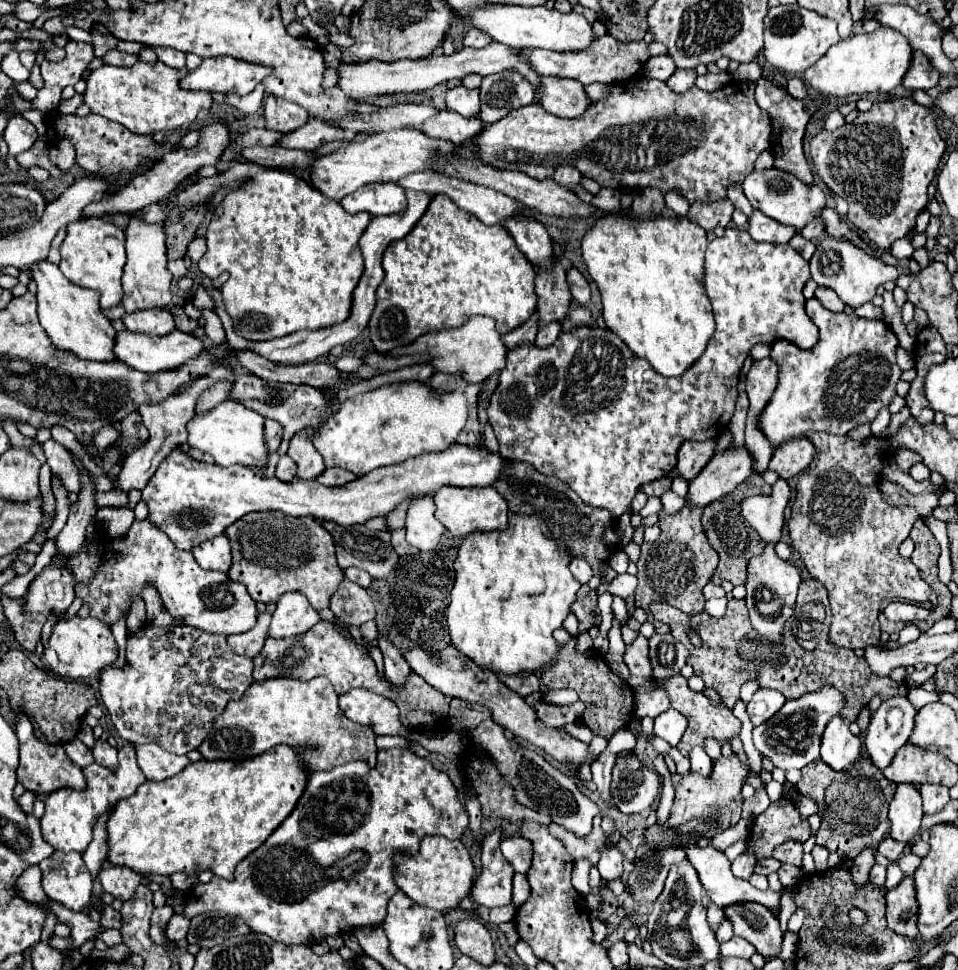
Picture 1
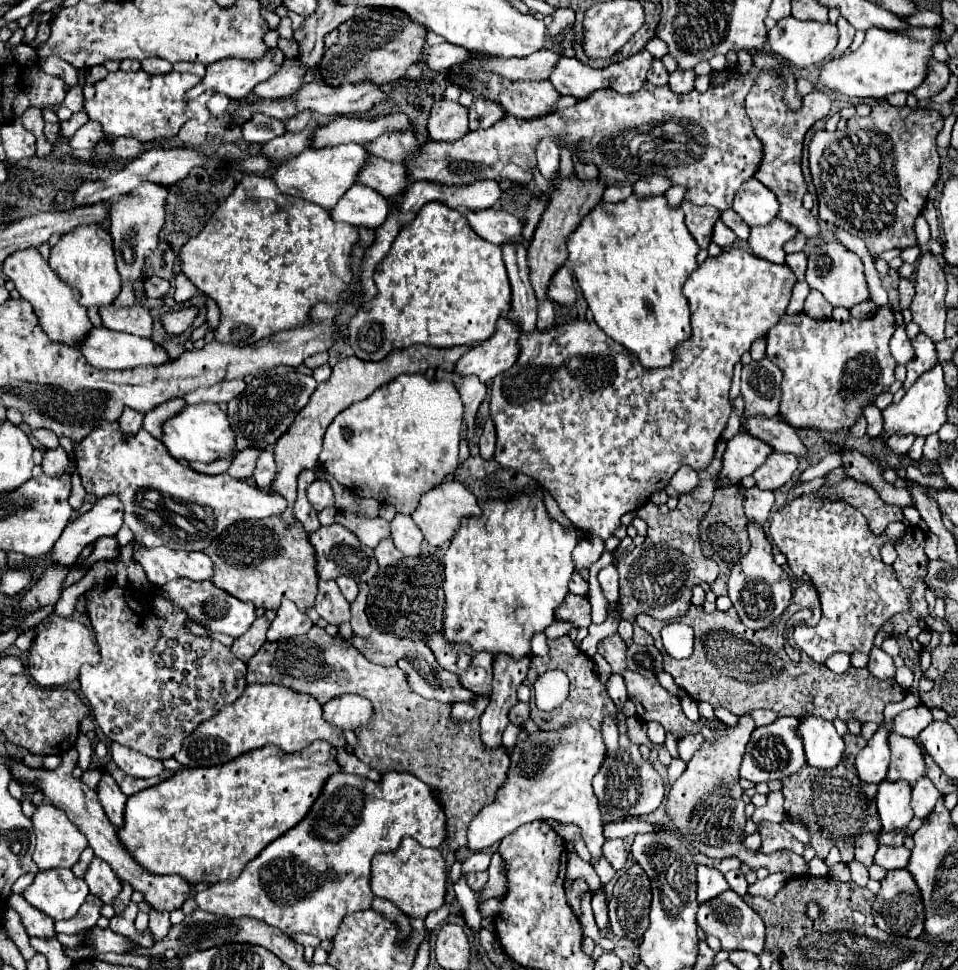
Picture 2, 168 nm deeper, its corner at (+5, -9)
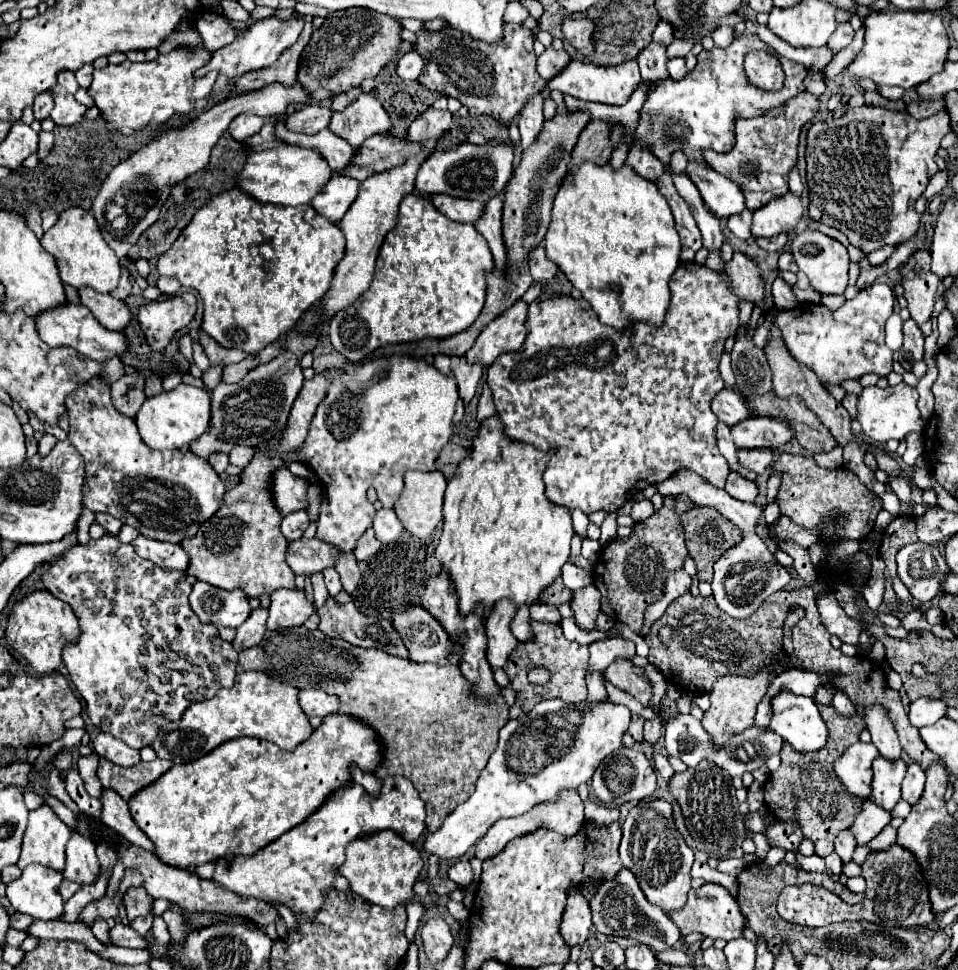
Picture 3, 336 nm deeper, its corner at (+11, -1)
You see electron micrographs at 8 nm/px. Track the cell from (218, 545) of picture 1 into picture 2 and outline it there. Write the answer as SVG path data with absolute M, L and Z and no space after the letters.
M134 546L134 560L142 564L148 580L156 586L162 586L178 576L190 580L208 580L214 576L214 562L208 558L208 554L202 554L200 550L176 552L166 546L152 550L144 546Z

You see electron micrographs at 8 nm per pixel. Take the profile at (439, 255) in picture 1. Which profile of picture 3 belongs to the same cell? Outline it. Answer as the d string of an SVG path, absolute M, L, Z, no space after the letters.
M408 194L400 202L398 222L386 234L378 258L376 258L376 274L370 282L370 288L348 308L336 312L330 320L328 338L342 356L350 362L360 362L368 354L388 344L414 342L424 338L446 338L458 334L472 326L474 318L478 318L484 306L484 270L492 270L492 254L488 244L472 224L460 224L444 214L436 212L428 198Z

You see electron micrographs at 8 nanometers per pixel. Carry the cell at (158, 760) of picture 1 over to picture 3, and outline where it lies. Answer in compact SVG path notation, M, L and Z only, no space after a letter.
M100 732L94 742L94 752L106 760L110 760L112 764L118 764L118 766L132 766L136 762L140 762L140 754L138 750L132 750L128 748L124 742L120 742L118 738L114 738L112 734L104 734Z

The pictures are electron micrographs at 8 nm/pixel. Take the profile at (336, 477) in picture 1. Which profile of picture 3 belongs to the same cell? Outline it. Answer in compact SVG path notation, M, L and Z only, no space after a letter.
M280 466L272 474L272 500L280 516L306 508L306 480L296 478L288 468Z

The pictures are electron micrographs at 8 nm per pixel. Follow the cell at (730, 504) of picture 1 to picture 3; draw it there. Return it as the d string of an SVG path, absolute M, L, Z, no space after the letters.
M696 506L690 512L684 512L684 516L680 516L682 528L684 528L684 538L686 538L686 548L688 554L692 556L696 568L698 568L698 578L712 582L712 564L732 546L736 546L742 538L742 530L732 524L730 520L726 520L716 508L702 508Z

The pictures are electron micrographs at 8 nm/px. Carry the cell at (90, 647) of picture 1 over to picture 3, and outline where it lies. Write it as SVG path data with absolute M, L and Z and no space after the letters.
M36 590L28 594L24 600L20 600L8 616L4 638L12 650L16 650L20 656L24 656L34 672L38 674L52 674L62 664L62 648L68 642L74 642L80 634L80 628L76 624L76 618L72 614L72 608L66 602L60 602L46 590Z

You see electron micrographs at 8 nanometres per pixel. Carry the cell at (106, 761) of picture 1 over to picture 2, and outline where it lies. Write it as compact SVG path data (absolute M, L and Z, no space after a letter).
M102 770L102 778L98 782L96 788L98 800L108 816L108 820L118 828L122 826L122 816L124 816L124 804L126 804L126 794L122 794L122 790L118 788L118 784L114 782L114 778Z

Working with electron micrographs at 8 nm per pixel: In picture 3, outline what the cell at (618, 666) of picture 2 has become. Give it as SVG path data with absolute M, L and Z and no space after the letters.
M594 586L574 590L570 598L570 608L574 612L574 620L584 630L594 630L596 616L600 614L600 592Z

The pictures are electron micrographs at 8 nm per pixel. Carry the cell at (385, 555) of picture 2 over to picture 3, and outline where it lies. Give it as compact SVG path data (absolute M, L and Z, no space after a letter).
M368 528L360 540L356 542L356 548L354 548L354 556L356 560L364 560L364 558L370 558L372 554L376 554L376 550L380 550L380 542L376 540L376 536L372 534L372 528Z

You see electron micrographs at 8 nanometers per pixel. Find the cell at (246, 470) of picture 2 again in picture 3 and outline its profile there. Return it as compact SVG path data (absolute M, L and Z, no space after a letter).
M210 454L208 456L208 464L218 472L218 474L222 474L224 470L226 470L226 466L228 466L228 454Z

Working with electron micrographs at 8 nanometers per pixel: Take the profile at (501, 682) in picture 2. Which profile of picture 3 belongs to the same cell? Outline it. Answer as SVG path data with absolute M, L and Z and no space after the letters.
M502 598L492 606L492 612L486 620L488 634L488 662L492 668L502 668L508 662L508 654L516 650L518 640L510 632L510 622L516 616L518 606L510 598Z

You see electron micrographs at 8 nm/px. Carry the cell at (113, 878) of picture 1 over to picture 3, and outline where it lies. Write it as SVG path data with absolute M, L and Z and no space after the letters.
M72 834L66 844L66 868L64 878L78 882L78 884L92 884L98 876L100 862L96 858L96 844L94 840Z

